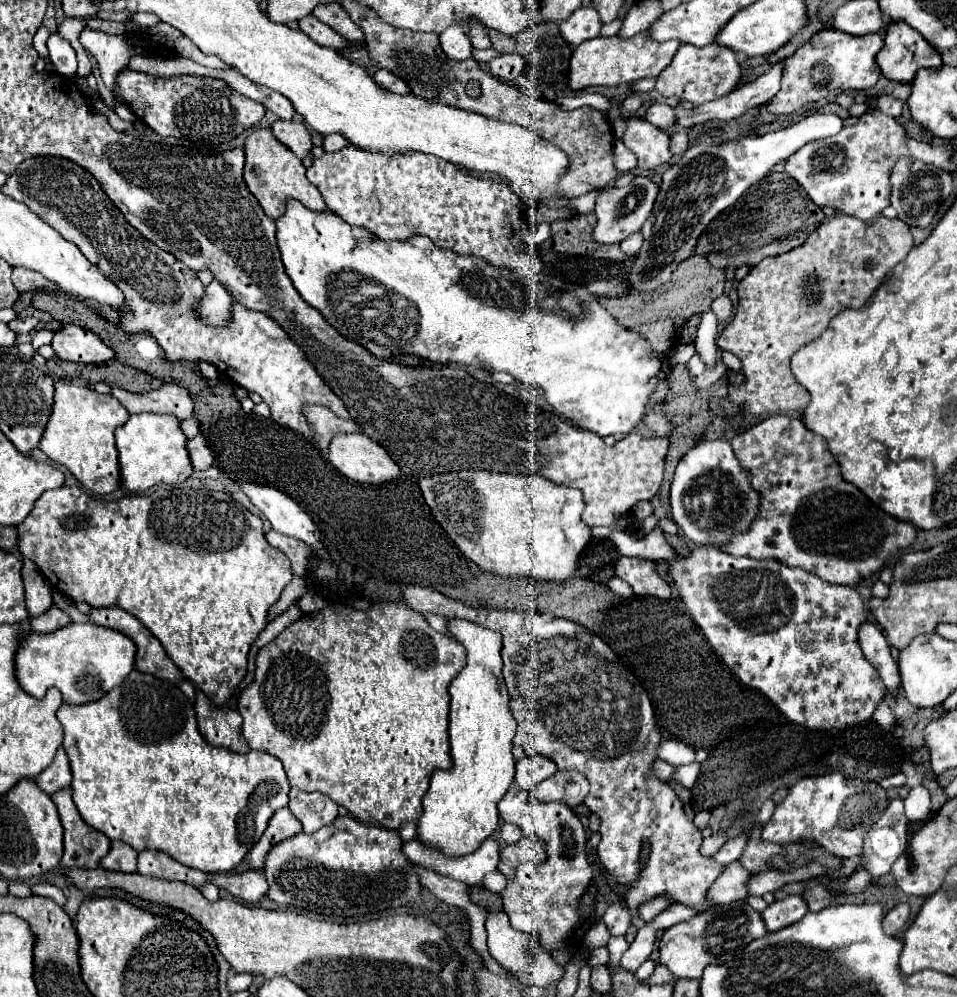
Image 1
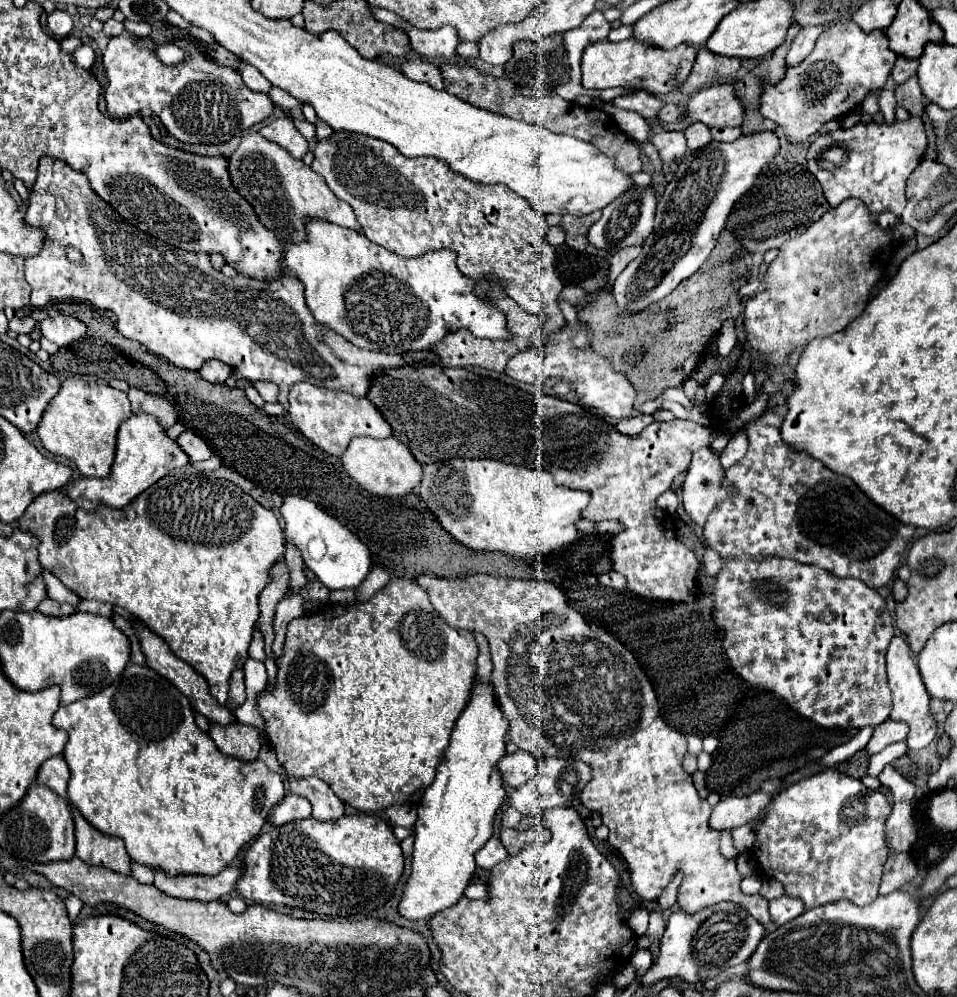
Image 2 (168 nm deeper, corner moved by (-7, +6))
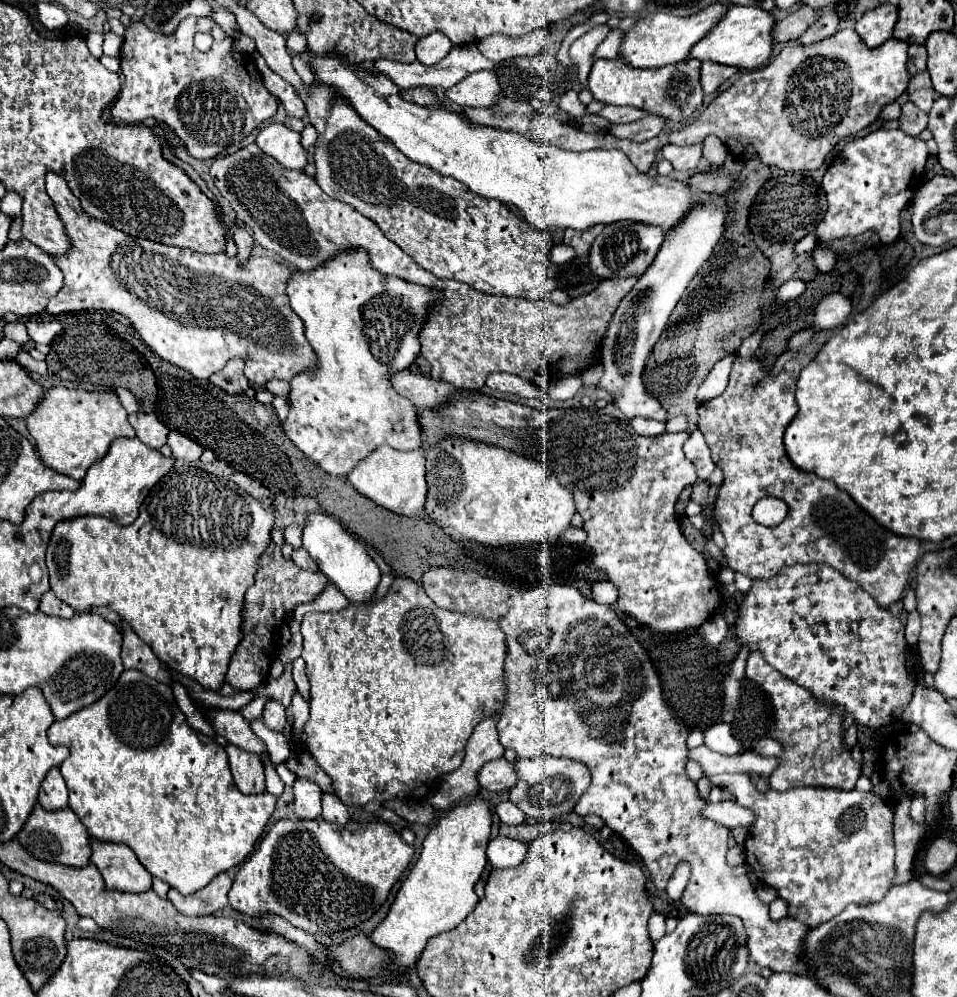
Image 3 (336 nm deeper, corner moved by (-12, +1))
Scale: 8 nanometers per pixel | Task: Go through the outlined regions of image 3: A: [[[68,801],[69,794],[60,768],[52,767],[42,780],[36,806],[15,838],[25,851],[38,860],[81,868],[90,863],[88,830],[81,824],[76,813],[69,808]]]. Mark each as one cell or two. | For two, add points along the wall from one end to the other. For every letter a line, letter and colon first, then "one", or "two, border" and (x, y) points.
A: two, border (37, 804), (41, 804), (48, 809), (67, 806)

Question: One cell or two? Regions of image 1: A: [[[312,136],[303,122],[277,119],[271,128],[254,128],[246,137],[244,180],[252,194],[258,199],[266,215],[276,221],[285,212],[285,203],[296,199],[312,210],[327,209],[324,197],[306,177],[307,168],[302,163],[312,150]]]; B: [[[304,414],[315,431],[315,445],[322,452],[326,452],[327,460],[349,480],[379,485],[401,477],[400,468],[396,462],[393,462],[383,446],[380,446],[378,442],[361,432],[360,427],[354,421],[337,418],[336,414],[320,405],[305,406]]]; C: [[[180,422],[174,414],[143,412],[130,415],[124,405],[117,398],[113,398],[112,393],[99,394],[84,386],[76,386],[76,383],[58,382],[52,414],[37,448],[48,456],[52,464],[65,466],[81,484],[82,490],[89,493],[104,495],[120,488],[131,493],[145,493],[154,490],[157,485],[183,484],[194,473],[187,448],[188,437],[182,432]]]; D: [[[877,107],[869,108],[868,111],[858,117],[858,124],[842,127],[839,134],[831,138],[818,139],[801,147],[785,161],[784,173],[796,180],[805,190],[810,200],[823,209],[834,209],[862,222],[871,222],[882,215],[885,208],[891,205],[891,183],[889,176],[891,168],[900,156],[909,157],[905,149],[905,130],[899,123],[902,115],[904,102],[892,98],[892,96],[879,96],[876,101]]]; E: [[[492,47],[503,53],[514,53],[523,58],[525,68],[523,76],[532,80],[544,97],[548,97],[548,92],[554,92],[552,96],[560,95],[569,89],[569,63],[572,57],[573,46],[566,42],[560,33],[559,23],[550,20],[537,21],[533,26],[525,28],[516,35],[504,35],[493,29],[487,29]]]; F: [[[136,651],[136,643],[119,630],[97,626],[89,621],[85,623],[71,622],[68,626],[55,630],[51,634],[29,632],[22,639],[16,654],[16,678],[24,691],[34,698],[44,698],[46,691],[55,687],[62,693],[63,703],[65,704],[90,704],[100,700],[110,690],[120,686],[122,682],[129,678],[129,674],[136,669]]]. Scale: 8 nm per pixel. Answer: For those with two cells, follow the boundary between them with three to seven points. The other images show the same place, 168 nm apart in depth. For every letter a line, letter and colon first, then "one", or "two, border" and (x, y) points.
A: two, border (271, 128), (271, 132), (302, 160)
B: two, border (360, 432), (337, 433), (329, 441), (326, 451)
C: two, border (130, 415), (114, 432), (114, 444), (118, 454), (121, 487)
D: two, border (877, 106), (883, 113), (897, 120)
E: one
F: one

